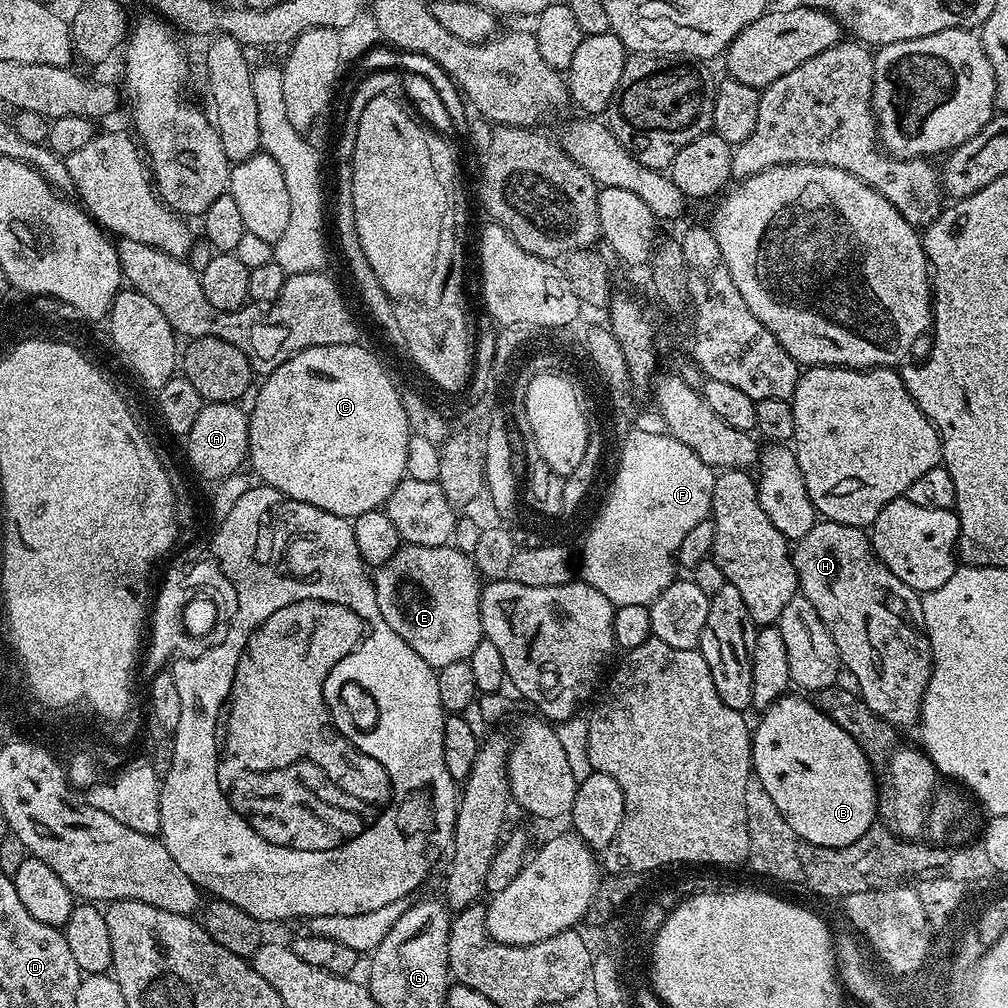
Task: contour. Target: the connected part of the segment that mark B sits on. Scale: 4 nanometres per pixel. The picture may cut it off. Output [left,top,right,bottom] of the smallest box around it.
[751,694,878,848]

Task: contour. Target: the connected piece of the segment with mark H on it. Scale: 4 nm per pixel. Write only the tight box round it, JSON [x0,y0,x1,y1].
[791,519,932,730]

